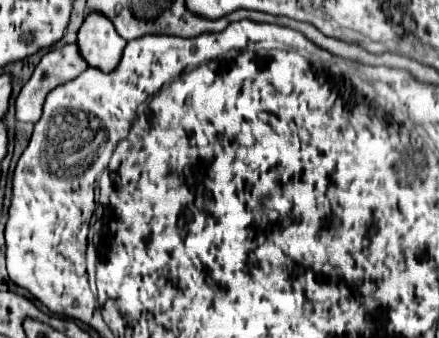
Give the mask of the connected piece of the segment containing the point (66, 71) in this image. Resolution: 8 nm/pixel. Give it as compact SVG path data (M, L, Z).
M65 44L47 52L37 64L29 82L23 86L21 94L17 96L17 120L35 124L41 118L43 102L49 90L77 78L83 70L85 60L81 58L77 44Z

